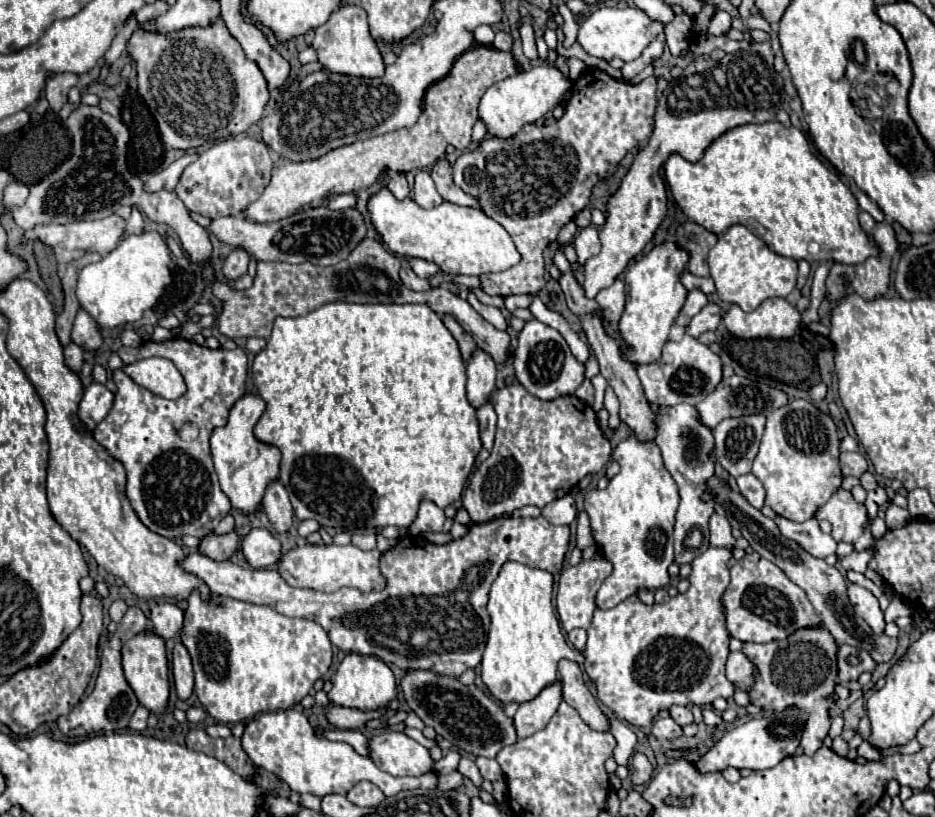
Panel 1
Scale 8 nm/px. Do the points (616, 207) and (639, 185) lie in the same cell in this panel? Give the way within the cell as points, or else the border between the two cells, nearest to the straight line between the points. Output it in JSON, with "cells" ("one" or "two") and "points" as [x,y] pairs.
{"cells":"one","points":[[629,196]]}

